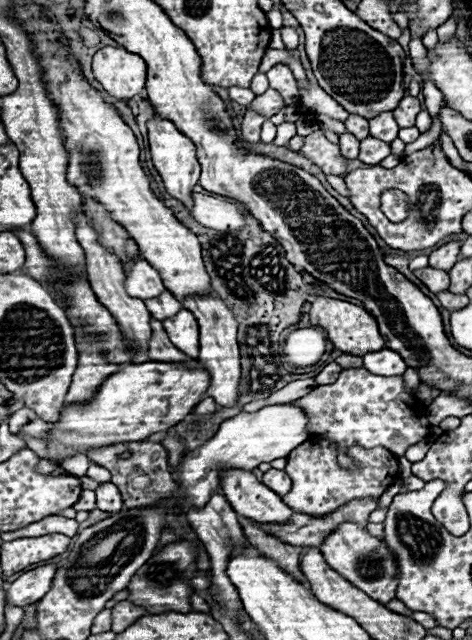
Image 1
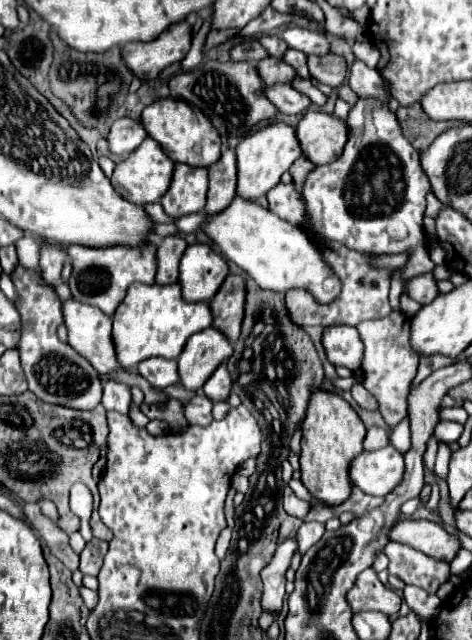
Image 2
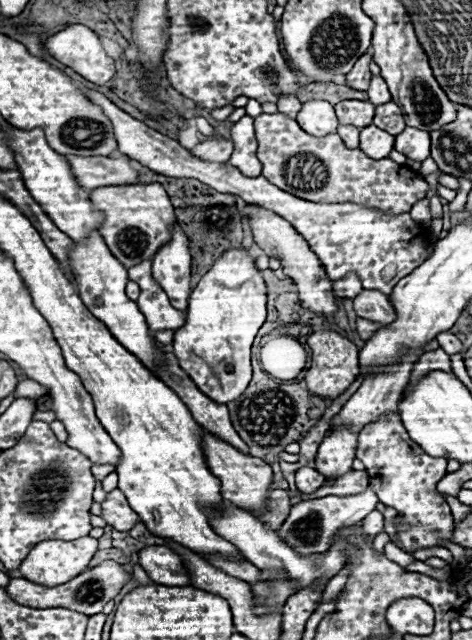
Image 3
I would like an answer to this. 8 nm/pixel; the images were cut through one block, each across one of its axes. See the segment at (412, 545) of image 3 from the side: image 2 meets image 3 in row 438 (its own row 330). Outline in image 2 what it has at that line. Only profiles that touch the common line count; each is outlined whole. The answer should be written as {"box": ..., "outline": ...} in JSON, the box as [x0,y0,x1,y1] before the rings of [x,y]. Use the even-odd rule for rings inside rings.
{"box":[358,310,420,428],"outline":[[[392,310],[388,316],[378,320],[364,320],[358,326],[360,338],[364,342],[364,388],[376,398],[384,420],[394,428],[408,412],[408,388],[416,376],[420,354],[412,350],[410,344],[410,318],[402,312]]]}

